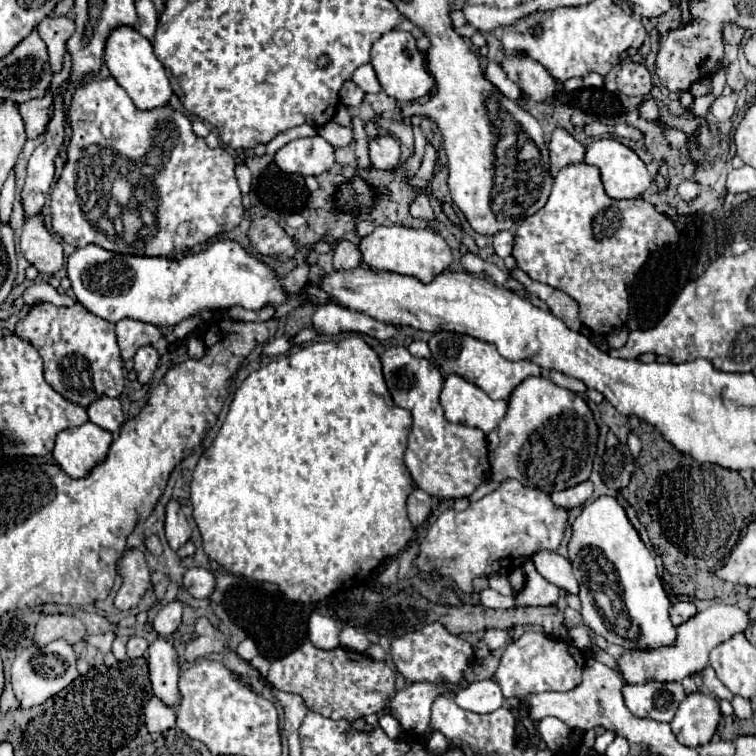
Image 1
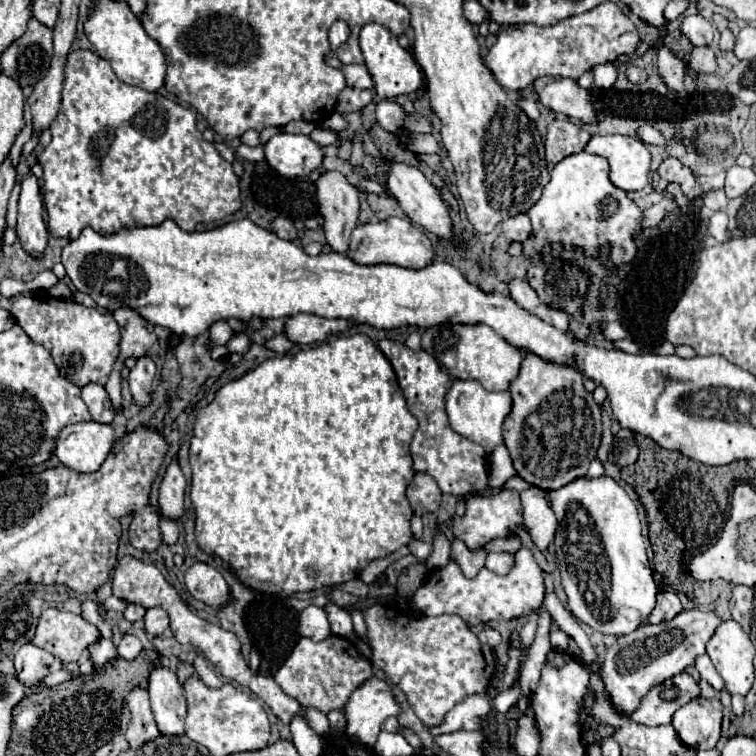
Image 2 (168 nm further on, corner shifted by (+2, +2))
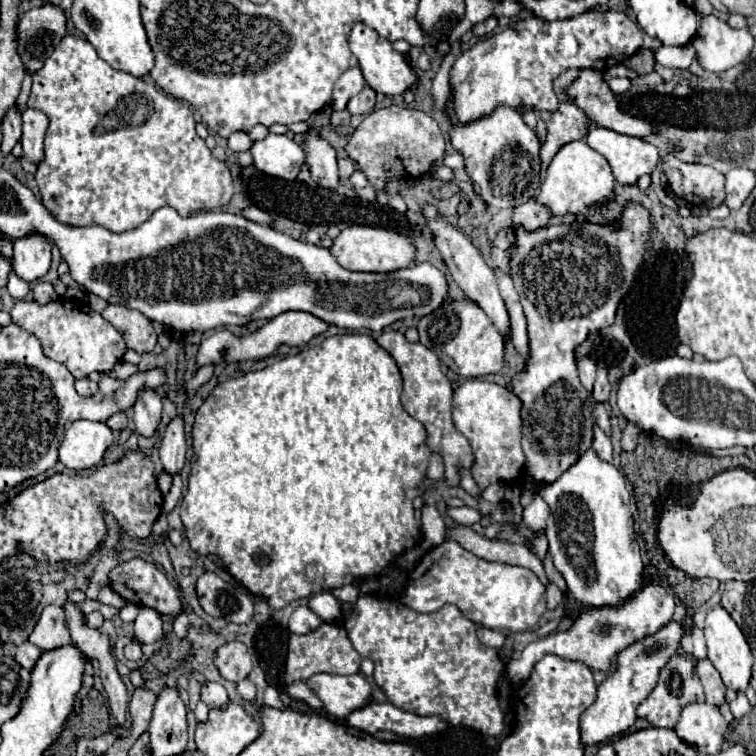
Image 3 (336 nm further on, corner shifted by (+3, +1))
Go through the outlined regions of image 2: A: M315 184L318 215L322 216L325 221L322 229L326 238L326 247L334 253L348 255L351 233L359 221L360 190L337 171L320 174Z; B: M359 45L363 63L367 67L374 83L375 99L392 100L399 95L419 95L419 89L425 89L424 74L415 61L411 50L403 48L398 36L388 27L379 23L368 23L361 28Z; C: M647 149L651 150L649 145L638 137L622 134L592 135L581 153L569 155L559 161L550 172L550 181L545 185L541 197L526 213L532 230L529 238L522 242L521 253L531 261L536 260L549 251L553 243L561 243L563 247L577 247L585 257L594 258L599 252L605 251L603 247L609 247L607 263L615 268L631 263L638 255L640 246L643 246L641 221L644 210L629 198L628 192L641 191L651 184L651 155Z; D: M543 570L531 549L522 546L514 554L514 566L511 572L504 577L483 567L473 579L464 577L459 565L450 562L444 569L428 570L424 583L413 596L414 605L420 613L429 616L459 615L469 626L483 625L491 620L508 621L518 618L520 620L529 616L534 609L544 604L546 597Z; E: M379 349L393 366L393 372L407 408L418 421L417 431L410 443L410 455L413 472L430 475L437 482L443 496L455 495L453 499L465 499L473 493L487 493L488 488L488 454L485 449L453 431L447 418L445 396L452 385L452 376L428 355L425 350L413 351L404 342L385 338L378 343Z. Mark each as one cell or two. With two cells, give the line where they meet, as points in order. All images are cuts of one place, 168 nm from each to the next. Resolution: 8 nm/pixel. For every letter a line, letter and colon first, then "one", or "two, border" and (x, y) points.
A: one
B: one
C: two, border (583, 150), (603, 157), (609, 168), (607, 176), (610, 182), (627, 192)
D: one
E: one

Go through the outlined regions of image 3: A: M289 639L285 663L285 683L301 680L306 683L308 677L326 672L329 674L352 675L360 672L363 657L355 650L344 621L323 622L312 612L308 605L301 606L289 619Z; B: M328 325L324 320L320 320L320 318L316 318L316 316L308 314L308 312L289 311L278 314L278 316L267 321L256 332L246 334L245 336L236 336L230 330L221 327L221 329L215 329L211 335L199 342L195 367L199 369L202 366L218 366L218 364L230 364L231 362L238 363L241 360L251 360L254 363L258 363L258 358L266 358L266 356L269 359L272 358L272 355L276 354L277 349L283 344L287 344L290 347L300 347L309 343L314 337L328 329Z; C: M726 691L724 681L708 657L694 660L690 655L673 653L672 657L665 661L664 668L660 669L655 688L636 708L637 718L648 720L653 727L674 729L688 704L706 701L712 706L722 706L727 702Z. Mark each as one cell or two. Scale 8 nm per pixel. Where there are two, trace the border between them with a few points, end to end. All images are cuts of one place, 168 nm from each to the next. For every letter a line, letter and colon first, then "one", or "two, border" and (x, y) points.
A: two, border (322, 620), (317, 627), (306, 633), (289, 633)
B: one
C: two, border (694, 660), (695, 672), (701, 683), (705, 700)

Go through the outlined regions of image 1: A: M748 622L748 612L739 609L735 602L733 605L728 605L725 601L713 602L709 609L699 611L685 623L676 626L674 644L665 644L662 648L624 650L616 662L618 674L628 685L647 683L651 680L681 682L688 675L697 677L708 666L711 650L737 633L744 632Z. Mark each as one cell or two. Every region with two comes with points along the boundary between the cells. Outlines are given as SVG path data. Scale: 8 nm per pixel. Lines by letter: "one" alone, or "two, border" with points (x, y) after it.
A: one

